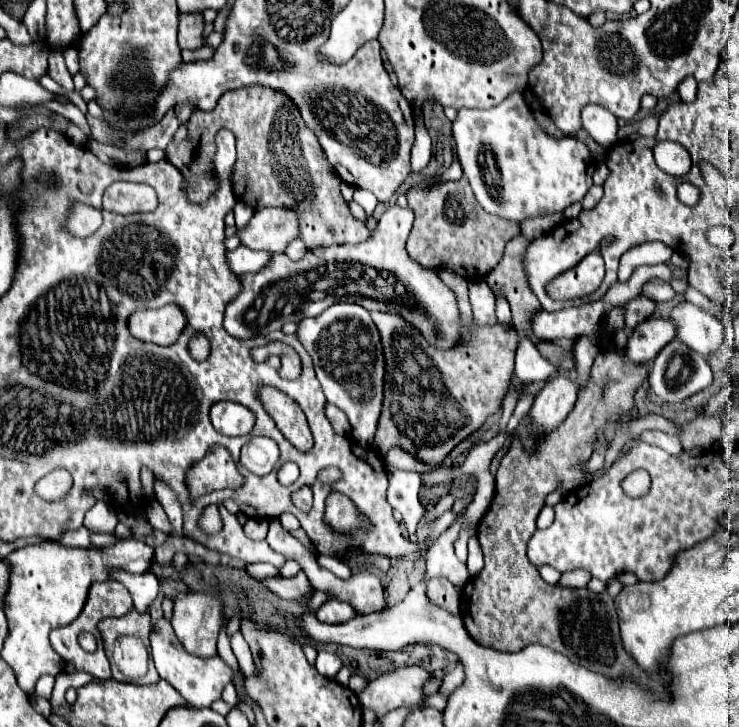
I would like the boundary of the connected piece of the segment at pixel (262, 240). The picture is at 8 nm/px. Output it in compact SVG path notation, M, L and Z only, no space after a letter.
M266 208L256 212L244 228L236 230L240 244L252 250L284 252L286 242L298 238L298 216L294 210Z

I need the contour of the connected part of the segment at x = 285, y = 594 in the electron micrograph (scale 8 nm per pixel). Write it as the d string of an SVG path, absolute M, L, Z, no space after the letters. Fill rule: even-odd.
M298 572L296 576L292 578L266 578L266 582L260 582L266 590L274 592L276 596L280 596L282 599L298 599L300 596L306 596L312 586L308 582L308 578Z

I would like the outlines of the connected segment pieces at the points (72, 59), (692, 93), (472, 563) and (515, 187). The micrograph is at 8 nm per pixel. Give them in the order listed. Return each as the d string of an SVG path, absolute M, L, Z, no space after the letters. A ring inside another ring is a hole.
M74 46L66 48L66 50L64 50L64 58L66 58L68 72L70 72L72 76L74 76L74 74L78 74L78 70L80 70L80 66L78 66L78 50L76 50Z
M690 76L690 78L686 78L676 90L678 90L678 94L680 94L680 100L682 102L692 102L694 98L696 98L696 80Z
M470 538L468 540L468 570L470 574L478 574L478 570L482 570L484 566L484 556L482 556L482 548L478 546L478 540L476 538Z
M512 94L510 98L506 98L506 102L498 104L492 110L458 110L458 118L454 120L452 132L462 172L468 178L478 204L488 214L522 224L526 218L562 212L570 204L580 202L592 186L594 162L588 146L574 136L564 136L560 140L550 138L536 124L522 94Z

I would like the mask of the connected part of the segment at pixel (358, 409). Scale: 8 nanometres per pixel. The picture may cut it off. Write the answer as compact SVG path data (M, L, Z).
M334 304L316 318L304 318L296 336L314 360L316 378L322 384L326 400L338 406L352 424L352 438L360 444L372 444L374 426L382 406L382 344L370 312L358 304Z

